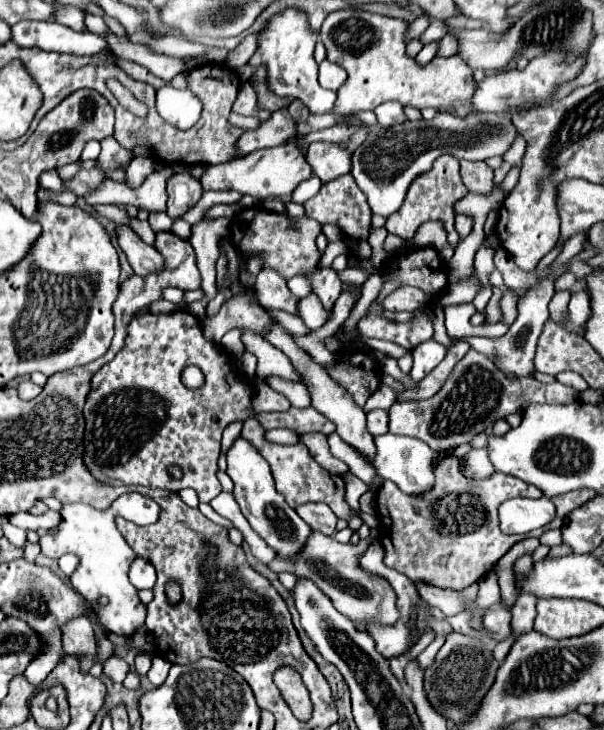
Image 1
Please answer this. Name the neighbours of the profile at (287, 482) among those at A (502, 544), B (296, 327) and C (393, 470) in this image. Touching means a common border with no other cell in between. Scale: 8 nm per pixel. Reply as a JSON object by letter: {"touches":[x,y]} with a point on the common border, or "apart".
{"A":{"touches":[377,518]},"B":"apart","C":"apart"}

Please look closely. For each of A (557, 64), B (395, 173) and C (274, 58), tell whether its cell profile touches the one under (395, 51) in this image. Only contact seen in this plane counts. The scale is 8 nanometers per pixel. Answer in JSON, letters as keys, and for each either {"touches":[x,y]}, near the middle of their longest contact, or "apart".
{"A":{"touches":[472,98]},"B":{"touches":[457,115]},"C":{"touches":[327,113]}}

